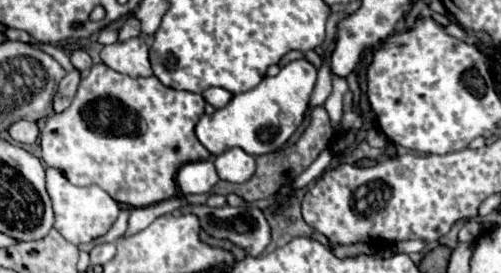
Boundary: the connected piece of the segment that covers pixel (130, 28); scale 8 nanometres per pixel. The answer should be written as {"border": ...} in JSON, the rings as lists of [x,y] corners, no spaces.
{"border":[[[131,17],[131,19],[121,27],[121,31],[119,31],[119,41],[127,41],[127,39],[139,37],[139,35],[141,35],[141,23],[139,23],[139,19]]]}

